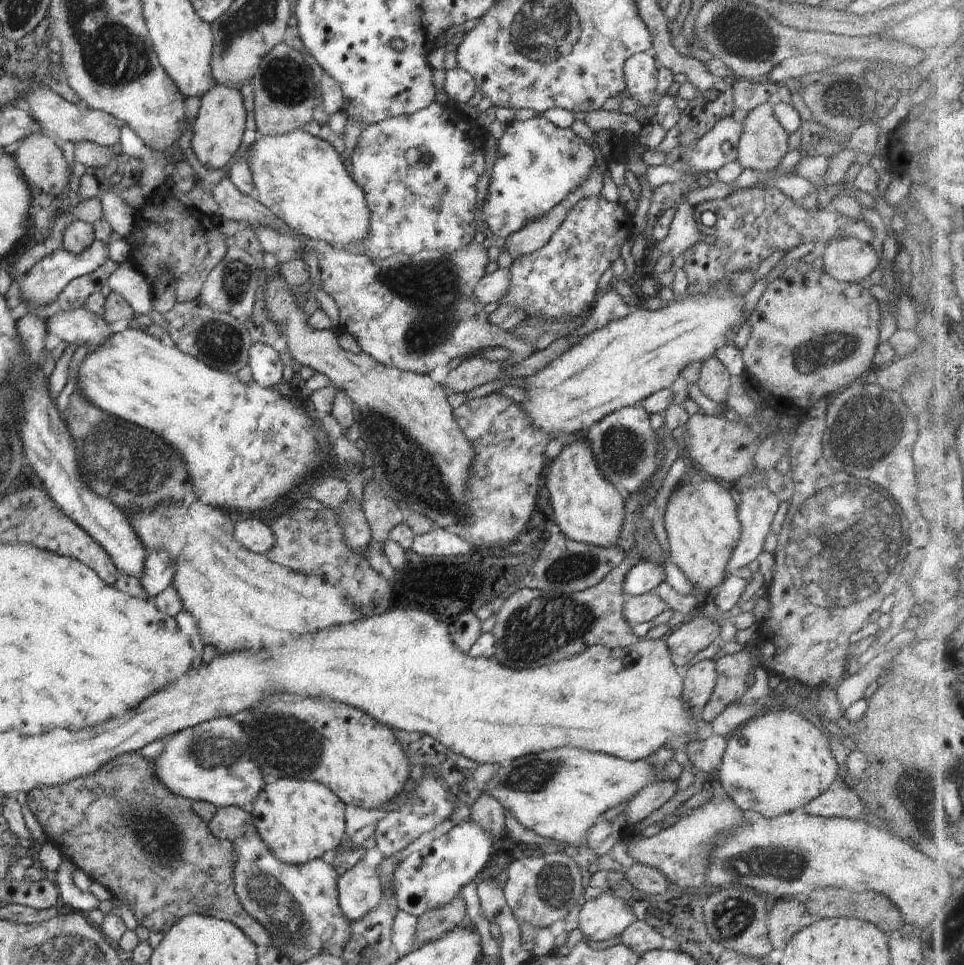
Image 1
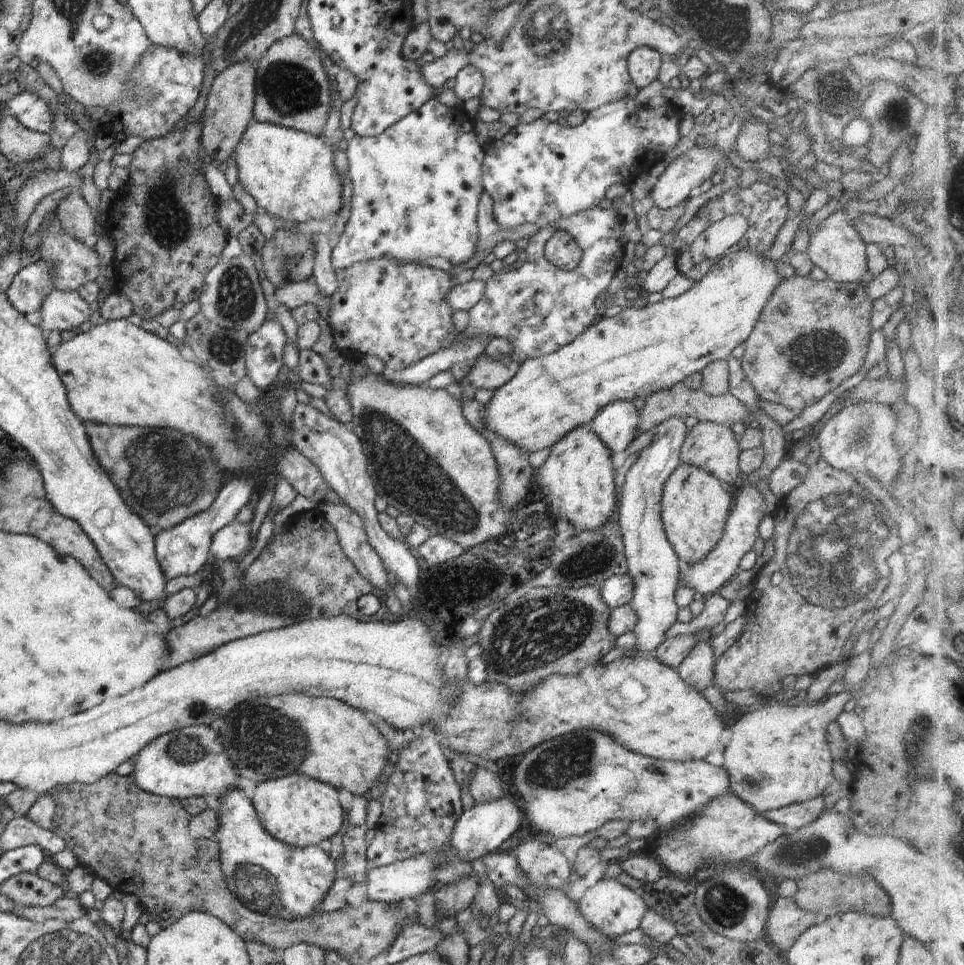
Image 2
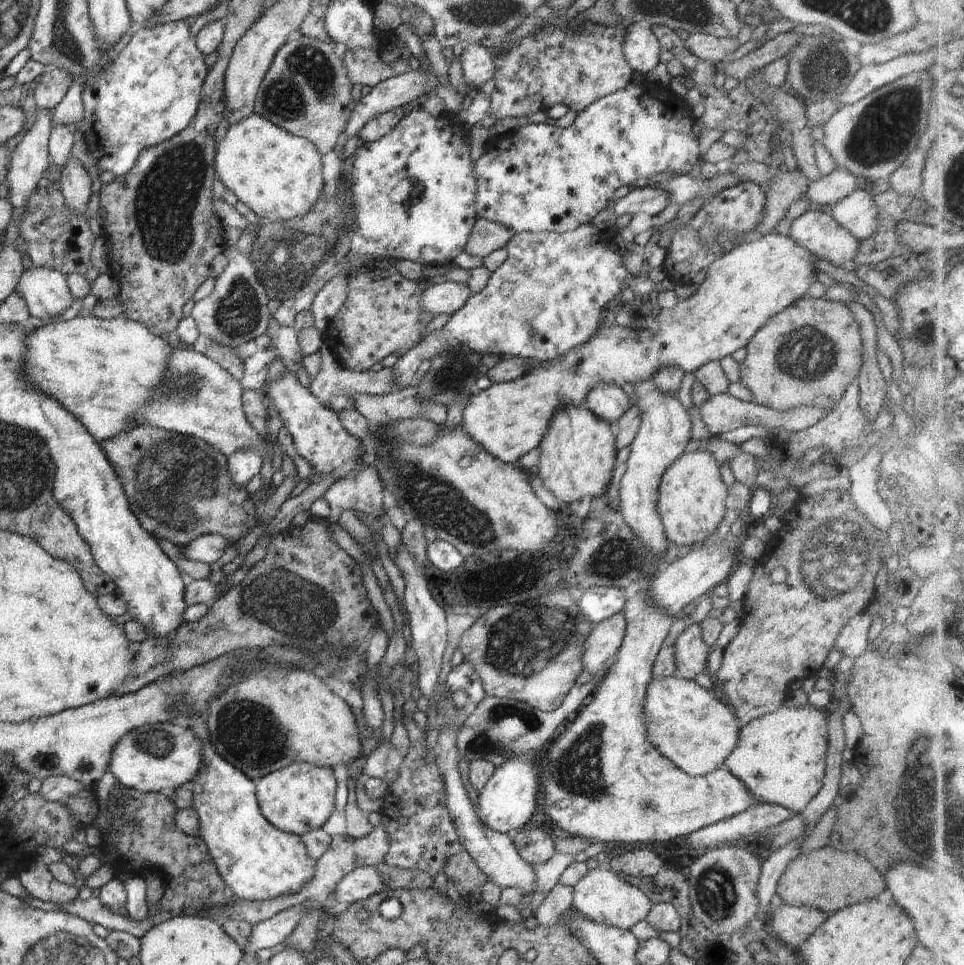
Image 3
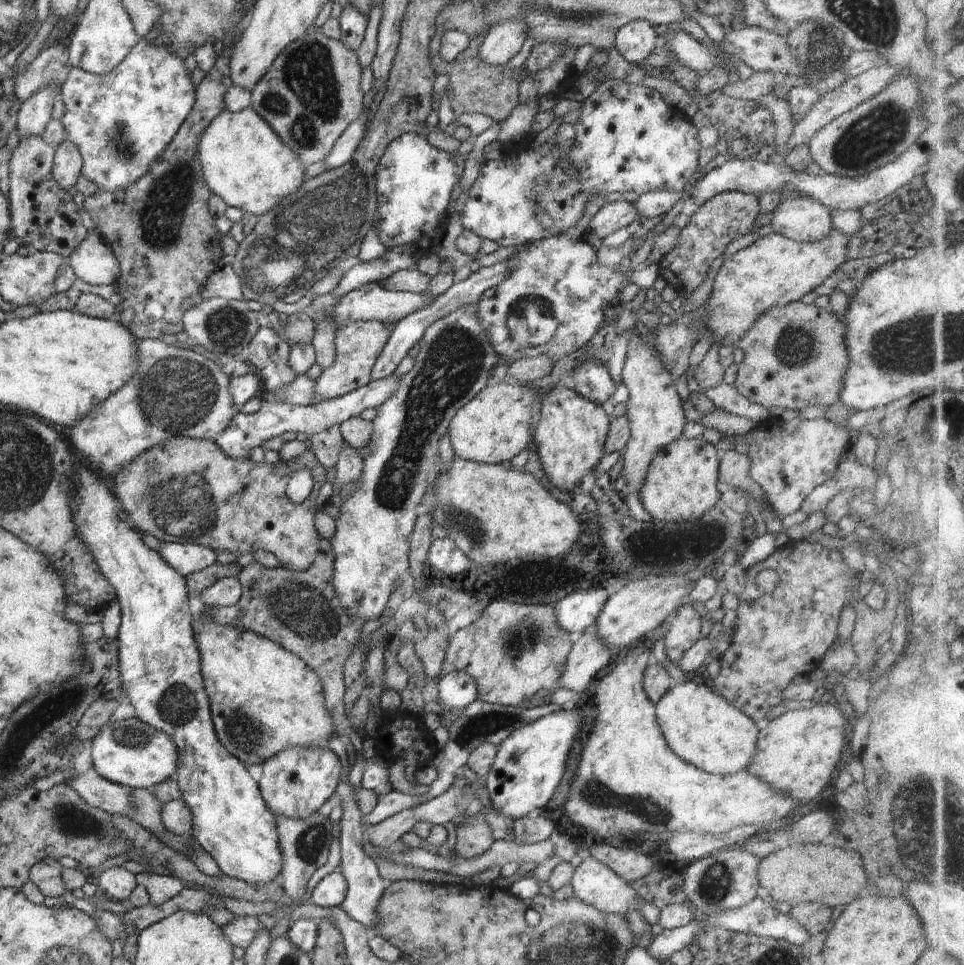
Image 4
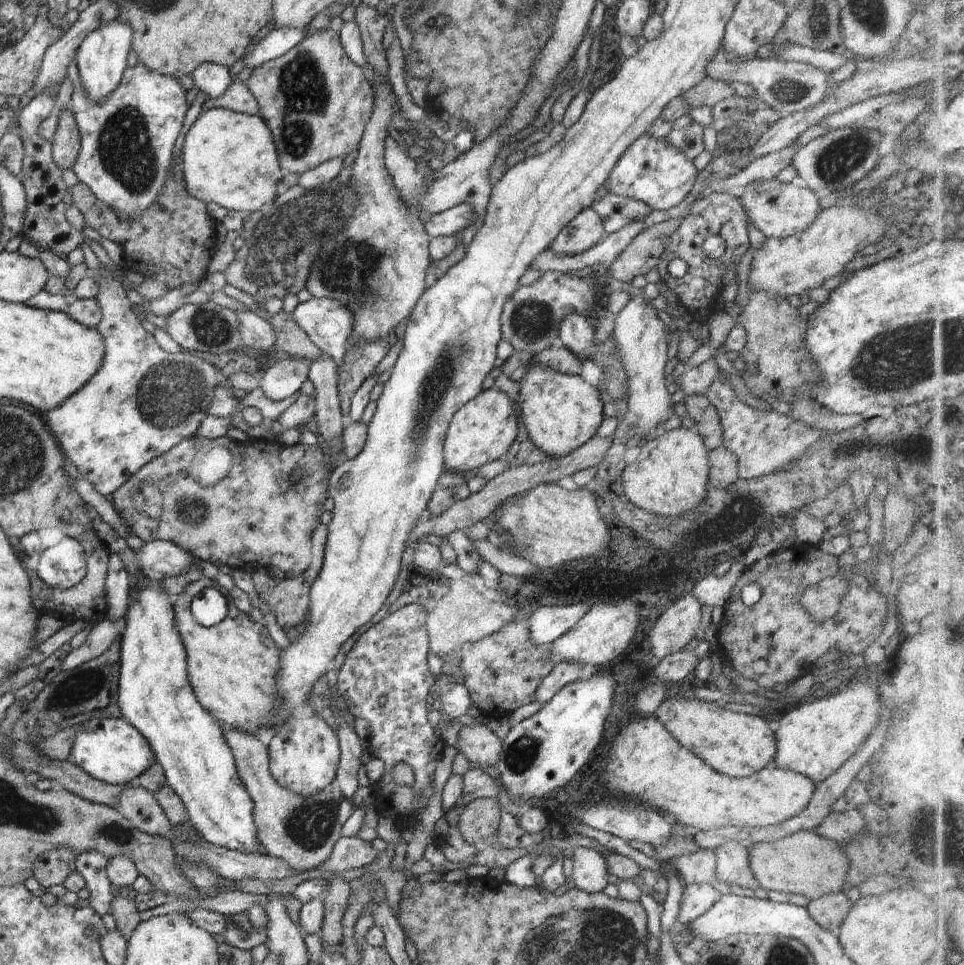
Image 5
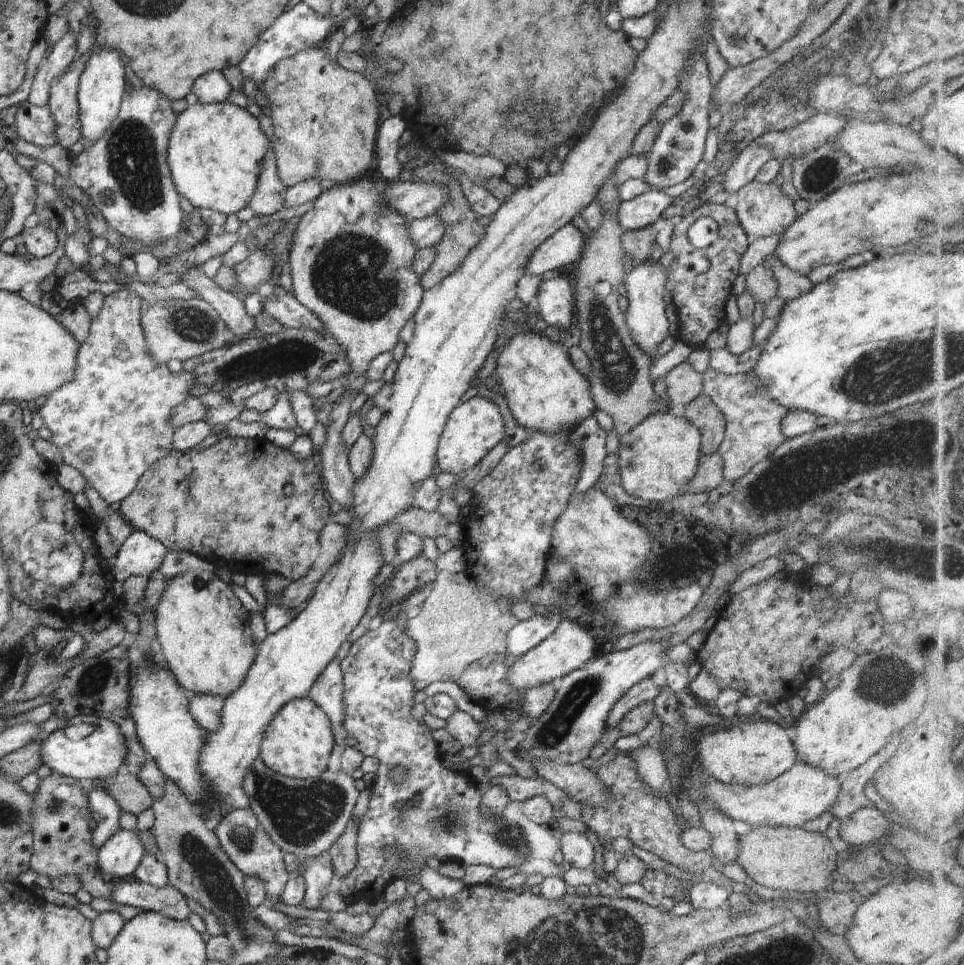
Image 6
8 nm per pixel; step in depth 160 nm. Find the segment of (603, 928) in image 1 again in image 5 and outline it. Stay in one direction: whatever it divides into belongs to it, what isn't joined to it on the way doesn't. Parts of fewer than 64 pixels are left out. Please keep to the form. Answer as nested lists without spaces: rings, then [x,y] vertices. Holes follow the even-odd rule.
[[[577,847],[572,856],[574,870],[571,879],[574,886],[586,893],[603,893],[608,885],[605,858],[598,850]]]

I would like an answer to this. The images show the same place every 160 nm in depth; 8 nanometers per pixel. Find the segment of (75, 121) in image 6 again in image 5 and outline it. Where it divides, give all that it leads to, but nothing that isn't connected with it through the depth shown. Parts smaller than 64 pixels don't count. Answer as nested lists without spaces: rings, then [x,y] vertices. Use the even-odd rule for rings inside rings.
[[[70,108],[58,118],[59,124],[51,141],[53,162],[70,178],[69,172],[81,150],[81,137]]]

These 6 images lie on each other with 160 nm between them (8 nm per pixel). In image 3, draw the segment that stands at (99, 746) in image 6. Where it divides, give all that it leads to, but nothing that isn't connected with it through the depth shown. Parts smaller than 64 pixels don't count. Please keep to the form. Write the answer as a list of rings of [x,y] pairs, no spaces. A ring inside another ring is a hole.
[[[157,723],[140,726],[120,738],[114,746],[108,772],[111,772],[120,785],[144,792],[160,793],[160,790],[176,790],[191,782],[200,773],[202,762],[202,740],[194,738],[192,730],[185,726],[170,723]]]

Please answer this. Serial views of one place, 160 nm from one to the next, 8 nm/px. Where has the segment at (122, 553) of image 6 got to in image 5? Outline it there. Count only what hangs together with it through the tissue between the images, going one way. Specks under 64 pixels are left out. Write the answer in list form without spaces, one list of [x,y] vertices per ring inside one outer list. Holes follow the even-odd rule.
[[[170,541],[145,542],[136,554],[139,556],[142,574],[155,581],[182,575],[191,563],[201,567],[206,579],[214,580],[219,574],[219,568],[214,564],[197,558]]]

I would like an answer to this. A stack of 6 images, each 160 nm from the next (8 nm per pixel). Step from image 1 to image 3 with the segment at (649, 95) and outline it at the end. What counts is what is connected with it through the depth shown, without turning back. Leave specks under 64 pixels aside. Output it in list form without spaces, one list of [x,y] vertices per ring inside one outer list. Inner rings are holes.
[[[633,23],[624,30],[622,54],[632,71],[646,77],[659,64],[662,48],[649,29]]]

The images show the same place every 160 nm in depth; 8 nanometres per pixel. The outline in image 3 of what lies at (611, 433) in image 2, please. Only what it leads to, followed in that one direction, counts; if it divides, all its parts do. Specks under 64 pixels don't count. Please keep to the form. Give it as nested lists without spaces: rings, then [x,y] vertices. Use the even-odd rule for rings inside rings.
[[[602,382],[596,388],[590,388],[584,400],[585,408],[596,414],[600,420],[612,423],[630,407],[628,396],[616,383]]]

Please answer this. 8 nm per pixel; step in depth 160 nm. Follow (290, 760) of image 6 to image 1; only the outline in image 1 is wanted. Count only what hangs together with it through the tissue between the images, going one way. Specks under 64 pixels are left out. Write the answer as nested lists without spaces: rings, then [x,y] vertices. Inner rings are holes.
[[[269,779],[253,802],[253,829],[268,850],[283,863],[305,865],[339,847],[344,836],[345,804],[316,781]]]

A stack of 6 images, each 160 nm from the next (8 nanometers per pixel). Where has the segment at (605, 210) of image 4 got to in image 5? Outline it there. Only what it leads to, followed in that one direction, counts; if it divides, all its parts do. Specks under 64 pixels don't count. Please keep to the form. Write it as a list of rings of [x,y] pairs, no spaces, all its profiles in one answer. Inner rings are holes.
[[[589,207],[560,230],[550,248],[557,254],[576,255],[593,248],[605,235],[603,221]]]

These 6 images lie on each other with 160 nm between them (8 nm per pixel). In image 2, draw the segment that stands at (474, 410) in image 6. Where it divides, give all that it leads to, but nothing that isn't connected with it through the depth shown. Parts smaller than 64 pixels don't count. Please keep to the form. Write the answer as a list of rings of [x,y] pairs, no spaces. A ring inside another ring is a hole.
[[[735,247],[713,262],[708,273],[686,294],[649,303],[644,308],[624,304],[623,311],[616,317],[602,318],[564,348],[522,361],[512,380],[494,390],[492,398],[484,405],[484,428],[496,434],[496,438],[512,442],[512,446],[524,452],[534,453],[551,448],[576,426],[589,425],[600,408],[616,400],[645,398],[652,392],[672,388],[692,374],[701,373],[712,362],[727,361],[734,348],[748,340],[760,312],[784,280],[776,267],[778,260],[767,259],[764,255]]]

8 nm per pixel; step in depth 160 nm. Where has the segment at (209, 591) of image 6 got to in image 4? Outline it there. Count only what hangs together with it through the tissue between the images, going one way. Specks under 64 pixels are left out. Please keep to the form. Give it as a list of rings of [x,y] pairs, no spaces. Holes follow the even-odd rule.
[[[196,602],[194,606],[192,634],[196,640],[196,650],[200,654],[201,676],[210,702],[212,722],[222,746],[238,758],[242,765],[250,768],[254,764],[262,765],[270,756],[292,746],[327,745],[328,738],[335,734],[335,730],[332,718],[328,716],[328,710],[324,706],[324,696],[316,674],[300,658],[248,628],[222,625],[209,618],[203,621],[207,617],[204,609],[216,606]]]

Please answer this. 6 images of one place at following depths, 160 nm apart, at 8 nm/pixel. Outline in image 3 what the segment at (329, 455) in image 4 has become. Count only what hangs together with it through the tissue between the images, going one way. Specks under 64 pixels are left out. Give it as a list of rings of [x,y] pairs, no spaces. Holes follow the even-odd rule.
[[[323,344],[319,352],[322,365],[312,378],[309,392],[324,408],[331,408],[332,396],[349,398],[350,395],[388,395],[394,390],[400,391],[392,368],[382,368],[380,372],[352,372],[341,365],[327,345]]]

